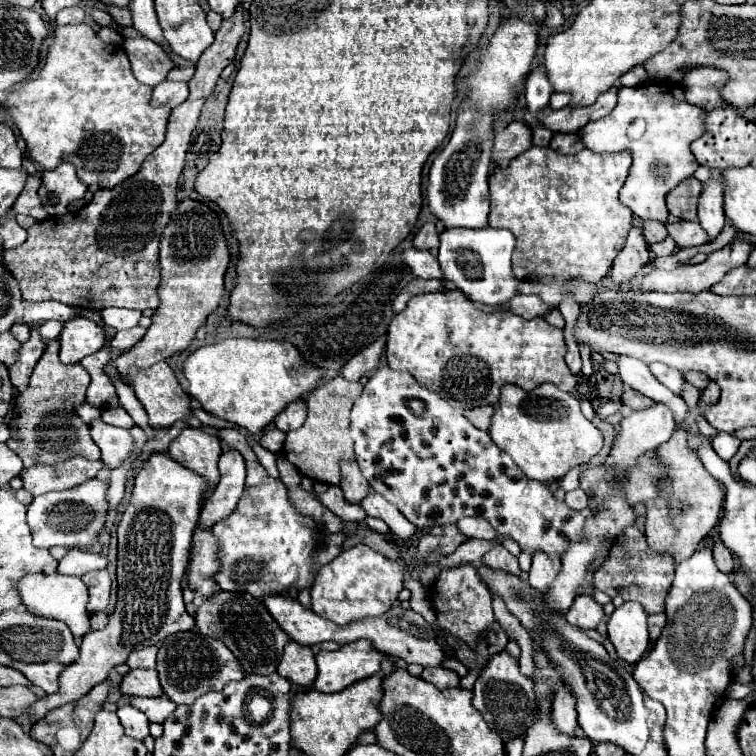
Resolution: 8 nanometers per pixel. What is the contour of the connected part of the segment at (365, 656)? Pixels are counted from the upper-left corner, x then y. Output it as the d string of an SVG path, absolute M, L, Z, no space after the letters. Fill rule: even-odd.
M369 639L353 641L337 651L319 651L317 679L313 689L323 693L337 693L355 681L367 679L381 671L381 663L391 659L387 653L377 651Z

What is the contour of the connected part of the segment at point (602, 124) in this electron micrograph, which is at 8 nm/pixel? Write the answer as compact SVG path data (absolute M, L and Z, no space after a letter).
M649 81L639 87L619 87L615 109L597 121L589 121L577 131L583 145L595 153L629 151L633 165L621 189L621 203L643 221L655 219L665 223L669 211L665 197L681 181L693 177L699 163L689 145L705 133L707 113L687 103L683 87L673 81Z

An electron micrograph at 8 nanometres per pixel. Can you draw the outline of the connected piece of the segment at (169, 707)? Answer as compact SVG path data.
M133 697L131 705L137 707L139 711L143 711L151 723L163 723L177 709L177 705L167 697L155 697L155 699Z

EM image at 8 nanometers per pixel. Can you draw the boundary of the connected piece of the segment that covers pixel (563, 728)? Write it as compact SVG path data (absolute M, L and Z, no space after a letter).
M567 685L557 689L553 699L553 719L561 733L575 735L577 729L577 711L575 711L575 697Z

